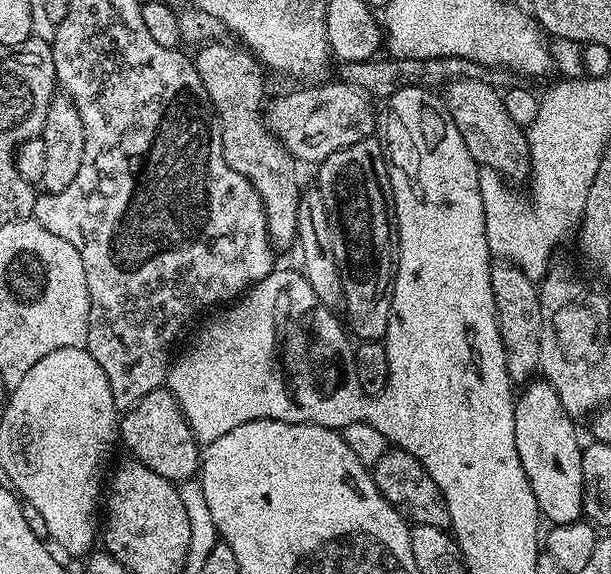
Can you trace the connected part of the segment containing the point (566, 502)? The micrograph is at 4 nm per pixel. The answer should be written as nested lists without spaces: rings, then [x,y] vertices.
[[[531,381],[525,384],[523,395],[514,401],[514,420],[516,421],[516,453],[524,465],[528,485],[536,497],[536,505],[543,520],[551,519],[551,524],[576,523],[583,518],[584,473],[582,472],[583,444],[578,444],[578,431],[575,420],[571,419],[568,409],[560,401],[560,393],[545,381]]]

